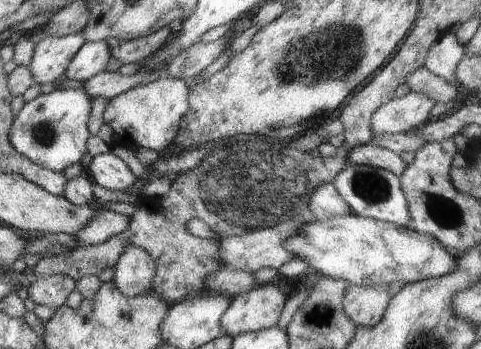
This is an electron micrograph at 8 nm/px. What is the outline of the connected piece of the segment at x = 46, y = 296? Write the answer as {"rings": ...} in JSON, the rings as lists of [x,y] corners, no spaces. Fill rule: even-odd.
{"rings":[[[49,275],[28,282],[28,295],[35,304],[59,308],[73,290],[76,281],[65,275]]]}

